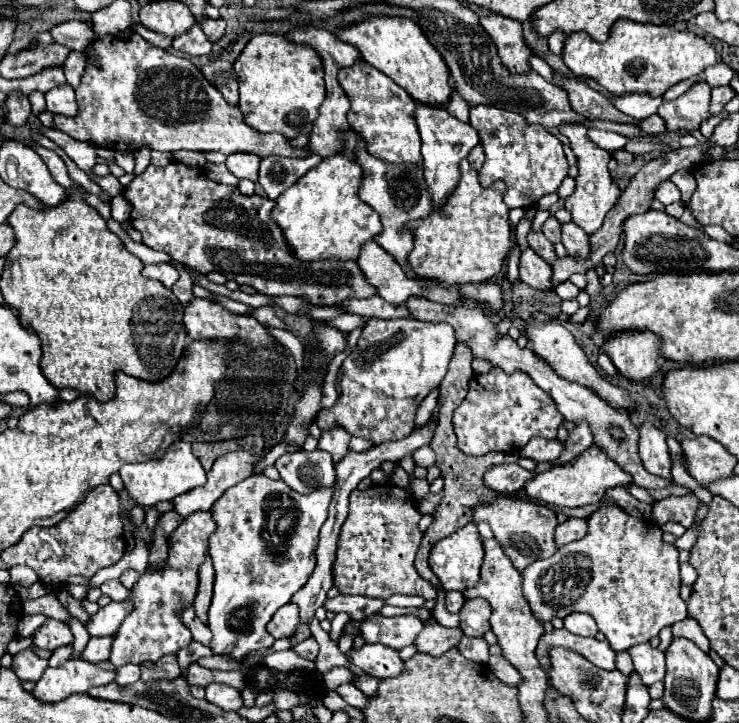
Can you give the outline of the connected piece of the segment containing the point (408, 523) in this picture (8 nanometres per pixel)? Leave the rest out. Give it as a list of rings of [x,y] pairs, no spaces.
[[[373,484],[367,490],[353,490],[349,496],[349,516],[339,534],[337,560],[333,566],[335,586],[341,594],[389,598],[393,594],[417,594],[435,600],[437,590],[417,576],[413,560],[421,542],[417,522],[421,520],[415,500],[405,488],[395,484]]]

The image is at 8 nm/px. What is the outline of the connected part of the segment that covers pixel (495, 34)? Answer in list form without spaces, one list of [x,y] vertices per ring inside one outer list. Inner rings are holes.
[[[489,14],[481,16],[481,26],[485,28],[485,32],[489,32],[493,42],[497,44],[499,56],[503,64],[509,68],[509,72],[527,72],[531,68],[527,60],[533,52],[523,42],[521,22]]]

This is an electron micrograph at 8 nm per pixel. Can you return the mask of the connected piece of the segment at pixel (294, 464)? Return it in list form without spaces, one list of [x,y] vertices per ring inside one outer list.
[[[293,452],[277,458],[275,468],[281,480],[299,494],[311,494],[319,488],[329,488],[335,482],[335,464],[329,452]]]

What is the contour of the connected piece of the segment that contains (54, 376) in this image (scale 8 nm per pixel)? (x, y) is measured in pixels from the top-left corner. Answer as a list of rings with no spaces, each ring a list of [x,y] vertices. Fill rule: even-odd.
[[[69,190],[73,192],[73,200],[69,200],[69,204],[61,204],[61,208],[47,208],[43,212],[39,210],[33,210],[29,206],[21,206],[17,208],[11,216],[9,216],[9,222],[15,230],[15,236],[17,236],[17,244],[15,248],[7,254],[7,262],[5,262],[5,268],[3,268],[3,274],[1,274],[1,292],[3,292],[3,298],[7,300],[7,304],[11,308],[17,308],[21,320],[29,322],[31,328],[39,334],[39,338],[43,340],[43,358],[41,358],[41,370],[45,372],[45,378],[55,386],[55,388],[71,388],[71,390],[77,390],[81,394],[91,394],[93,398],[97,400],[111,400],[115,396],[115,374],[117,372],[125,372],[129,376],[135,376],[139,380],[145,380],[145,382],[161,382],[165,378],[171,376],[171,372],[175,370],[179,358],[183,356],[183,350],[187,346],[187,330],[183,326],[183,306],[181,302],[175,298],[175,294],[165,288],[161,282],[157,280],[149,280],[149,278],[143,278],[141,276],[141,268],[143,268],[143,262],[133,256],[121,242],[119,236],[115,236],[105,220],[101,218],[101,214],[87,206],[79,192],[77,190]]]

